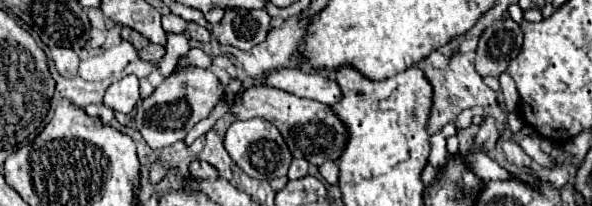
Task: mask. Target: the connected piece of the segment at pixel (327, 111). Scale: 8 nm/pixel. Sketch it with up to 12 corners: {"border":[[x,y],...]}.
{"border":[[259,85],[227,101],[235,119],[277,125],[291,155],[321,165],[347,129],[319,101]]}

